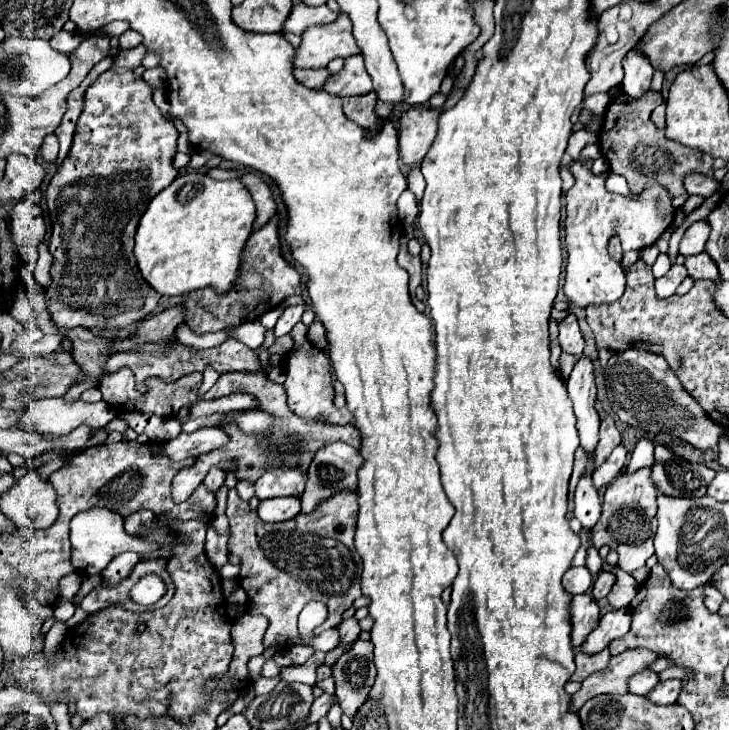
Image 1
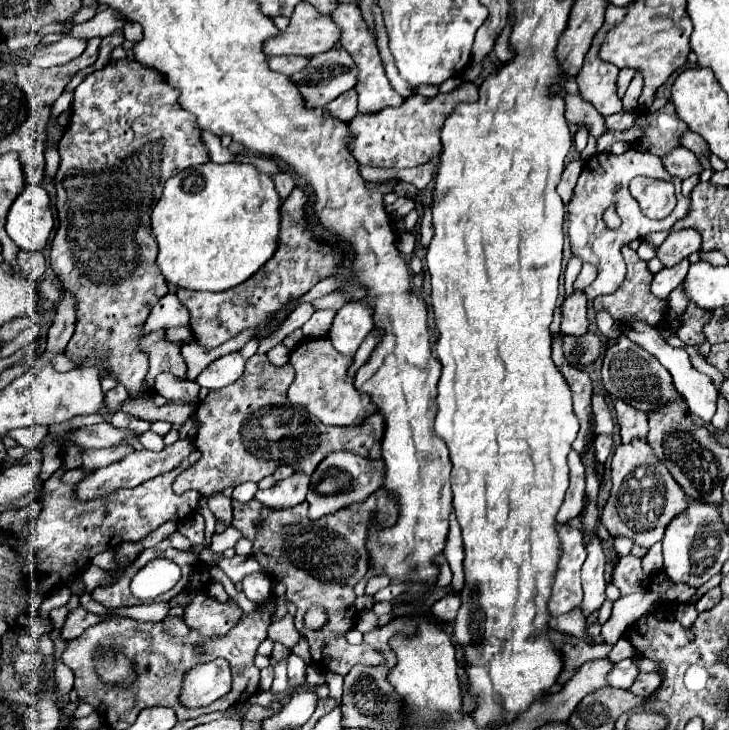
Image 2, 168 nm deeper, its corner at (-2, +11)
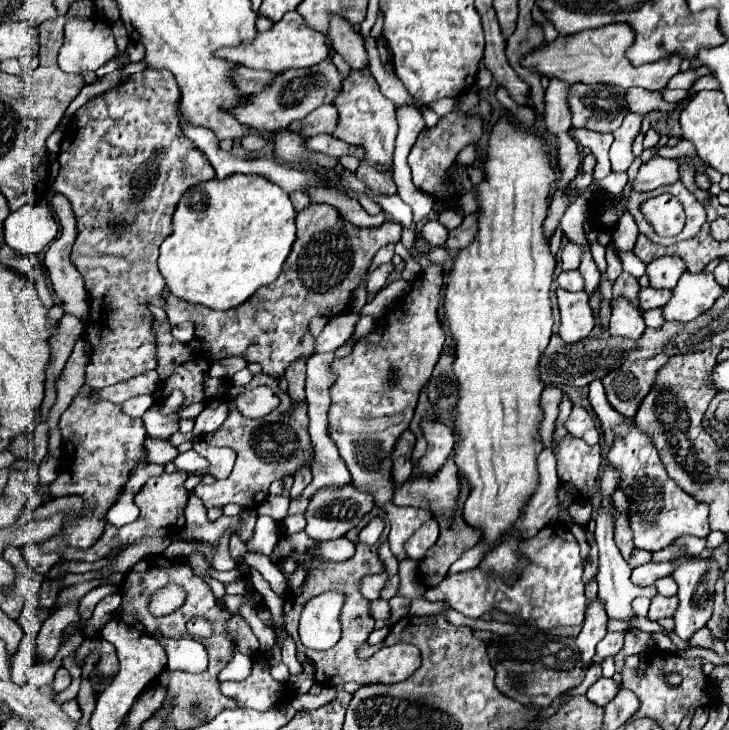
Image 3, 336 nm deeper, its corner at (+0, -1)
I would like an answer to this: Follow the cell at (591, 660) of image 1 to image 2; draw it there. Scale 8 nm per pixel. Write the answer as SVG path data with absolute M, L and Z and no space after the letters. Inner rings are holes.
M556 630L550 632L550 640L554 640L554 644L558 646L558 650L564 656L564 670L558 678L558 682L562 682L562 684L568 682L584 662L596 660L596 658L606 658L612 650L612 646L608 642L588 644L586 640L580 640L580 638L574 638L564 632L556 632Z

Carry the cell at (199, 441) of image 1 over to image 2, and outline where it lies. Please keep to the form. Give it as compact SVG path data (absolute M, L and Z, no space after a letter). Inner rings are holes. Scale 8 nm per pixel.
M180 438L178 442L174 442L172 446L166 446L160 452L152 452L152 450L146 450L146 448L144 450L136 450L136 452L128 454L126 458L122 458L120 462L110 464L106 468L100 468L94 474L88 474L76 486L76 494L78 494L80 500L92 500L96 496L106 496L106 494L110 494L110 492L114 492L118 488L134 488L134 486L150 480L150 478L156 478L156 476L160 476L164 472L174 470L192 450L194 450L194 442L190 438Z

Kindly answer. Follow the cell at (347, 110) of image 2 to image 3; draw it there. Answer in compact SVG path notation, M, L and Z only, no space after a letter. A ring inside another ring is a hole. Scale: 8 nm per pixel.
M324 104L322 108L316 108L310 112L304 120L296 120L288 126L290 132L300 132L300 136L316 136L316 134L332 134L332 128L336 128L336 108L334 104Z

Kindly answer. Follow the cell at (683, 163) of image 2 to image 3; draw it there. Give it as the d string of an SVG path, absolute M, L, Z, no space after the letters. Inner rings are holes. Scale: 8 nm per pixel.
M652 156L644 162L632 180L632 190L636 192L650 192L658 186L672 184L678 180L678 160L668 160L660 156Z

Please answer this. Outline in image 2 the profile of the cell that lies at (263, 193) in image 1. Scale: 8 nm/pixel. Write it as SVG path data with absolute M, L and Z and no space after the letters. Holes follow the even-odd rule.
M286 172L274 174L274 176L272 176L272 182L274 182L276 192L278 192L278 196L280 196L282 200L284 200L284 198L292 192L292 188L294 188L294 180L292 180L290 174L286 174Z

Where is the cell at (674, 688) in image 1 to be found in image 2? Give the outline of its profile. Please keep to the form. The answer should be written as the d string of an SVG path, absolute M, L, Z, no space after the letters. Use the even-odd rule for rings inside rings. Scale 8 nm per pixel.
M648 672L640 674L638 680L630 686L630 692L636 692L636 696L652 696L662 684L662 674L658 672Z

